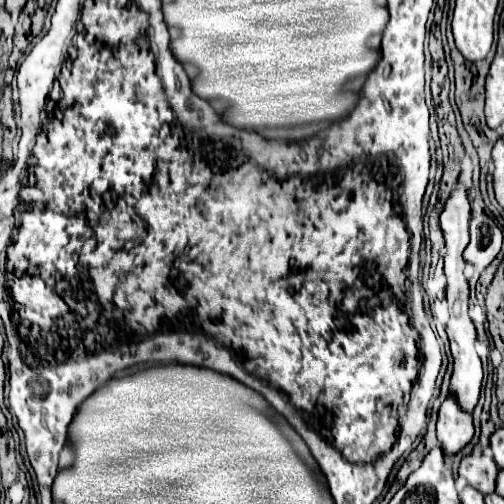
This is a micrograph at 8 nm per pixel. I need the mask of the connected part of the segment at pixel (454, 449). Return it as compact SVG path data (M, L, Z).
M447 398L439 410L437 420L437 440L445 458L461 452L473 438L473 418L457 410L457 404L451 404Z

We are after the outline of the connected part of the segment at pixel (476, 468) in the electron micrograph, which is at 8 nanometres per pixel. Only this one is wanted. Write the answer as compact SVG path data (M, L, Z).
M469 454L461 458L459 464L459 476L463 476L469 486L479 490L481 494L495 492L495 480L497 480L497 464L493 456L487 454Z

